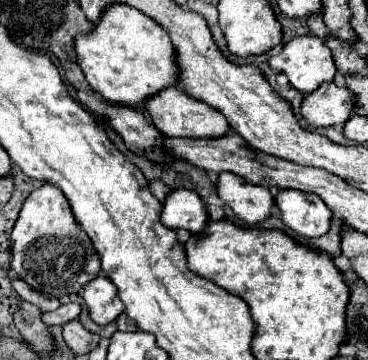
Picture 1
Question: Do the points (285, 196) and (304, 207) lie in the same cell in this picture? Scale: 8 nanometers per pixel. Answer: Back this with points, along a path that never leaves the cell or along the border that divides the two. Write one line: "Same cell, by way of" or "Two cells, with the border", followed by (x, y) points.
Same cell, by way of (294, 205)

